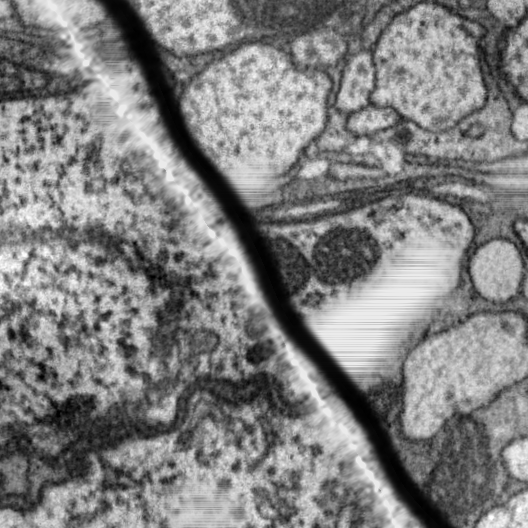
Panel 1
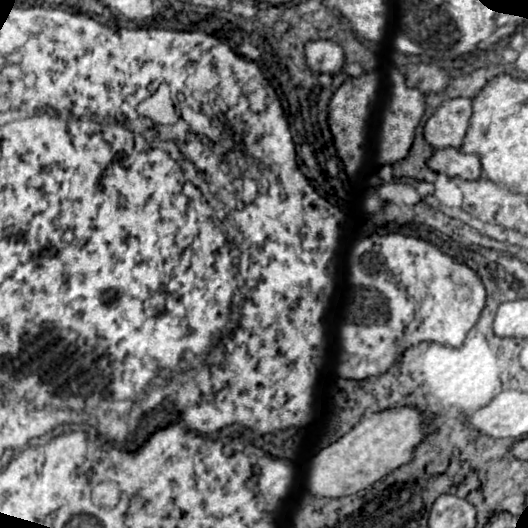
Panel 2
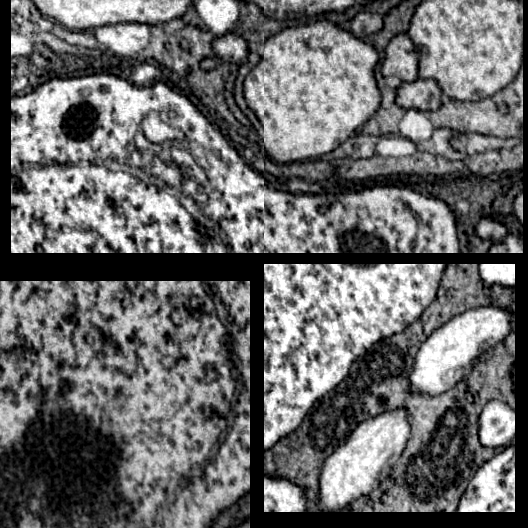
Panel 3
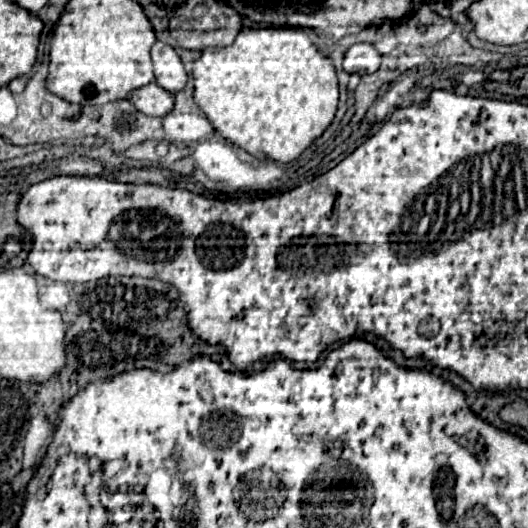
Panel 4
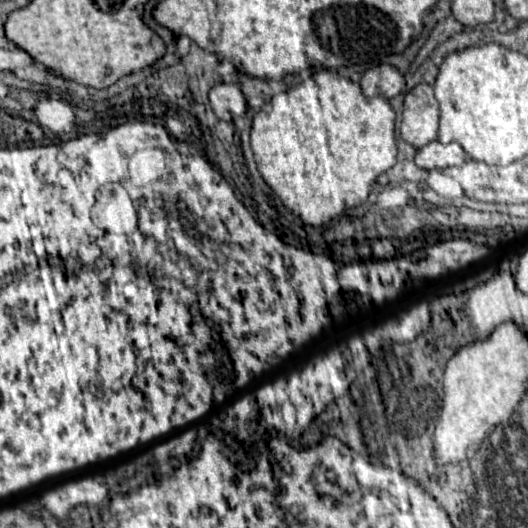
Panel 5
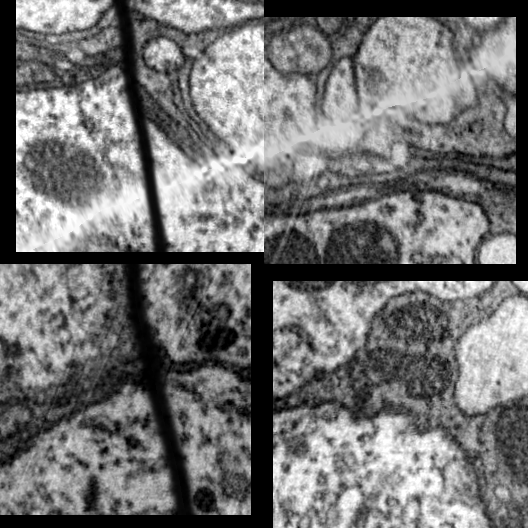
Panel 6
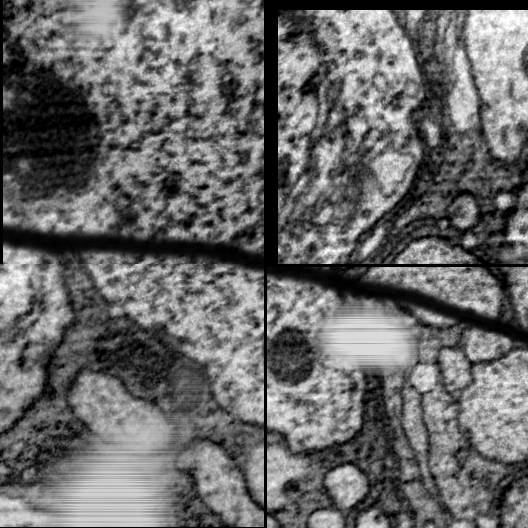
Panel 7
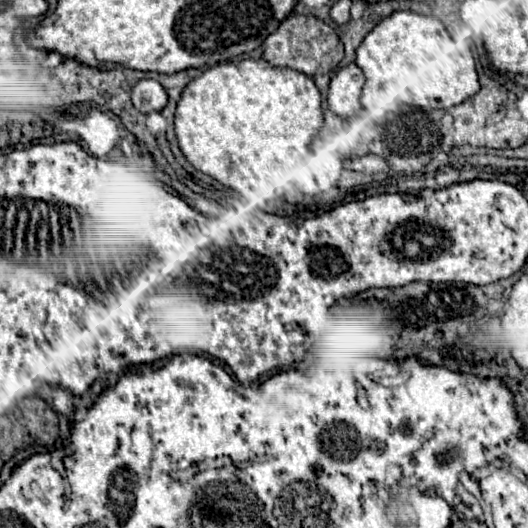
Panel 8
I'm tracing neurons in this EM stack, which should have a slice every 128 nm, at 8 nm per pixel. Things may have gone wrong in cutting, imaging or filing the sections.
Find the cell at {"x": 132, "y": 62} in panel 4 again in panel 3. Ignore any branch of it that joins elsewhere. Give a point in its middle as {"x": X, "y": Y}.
{"x": 471, "y": 41}

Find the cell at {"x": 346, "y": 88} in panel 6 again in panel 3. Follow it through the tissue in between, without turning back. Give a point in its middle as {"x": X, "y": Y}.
{"x": 402, "y": 59}

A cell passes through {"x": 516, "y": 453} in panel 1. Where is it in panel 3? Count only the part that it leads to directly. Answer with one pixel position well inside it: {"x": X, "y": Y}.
{"x": 499, "y": 423}

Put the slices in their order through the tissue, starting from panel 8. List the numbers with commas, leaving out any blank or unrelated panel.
8, 4, 6, 1, 5, 2, 7, 3

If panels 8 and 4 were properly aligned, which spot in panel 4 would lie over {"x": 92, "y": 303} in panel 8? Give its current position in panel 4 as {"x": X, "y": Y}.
{"x": 443, "y": 258}

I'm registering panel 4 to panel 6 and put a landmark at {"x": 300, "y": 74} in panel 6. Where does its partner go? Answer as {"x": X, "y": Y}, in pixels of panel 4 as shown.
{"x": 198, "y": 52}

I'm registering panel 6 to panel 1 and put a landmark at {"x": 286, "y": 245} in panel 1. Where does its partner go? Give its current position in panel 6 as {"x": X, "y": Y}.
{"x": 302, "y": 239}

